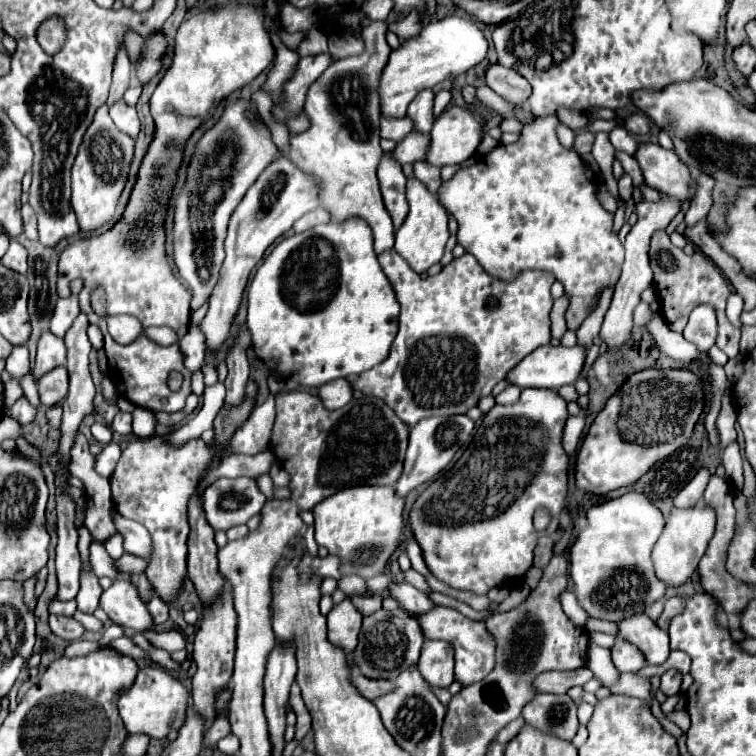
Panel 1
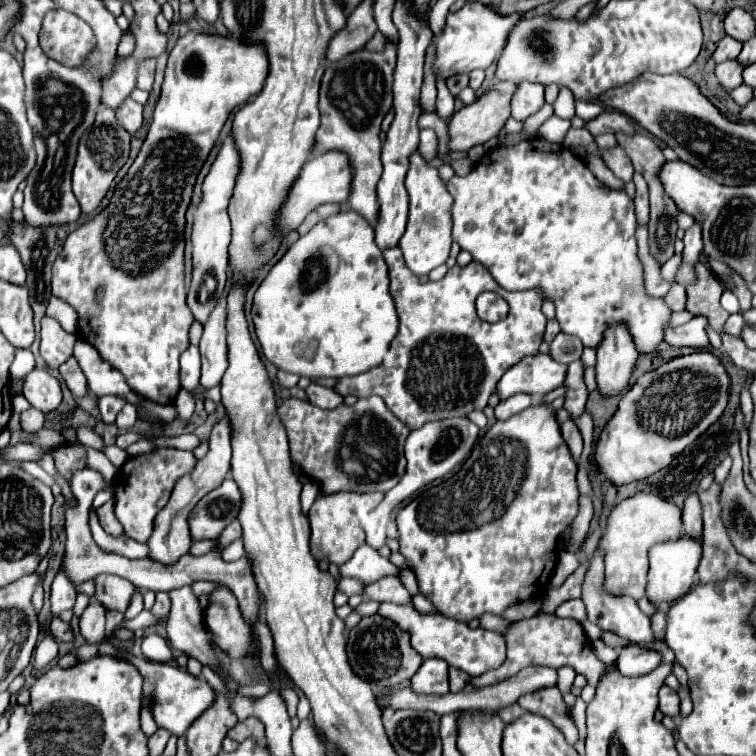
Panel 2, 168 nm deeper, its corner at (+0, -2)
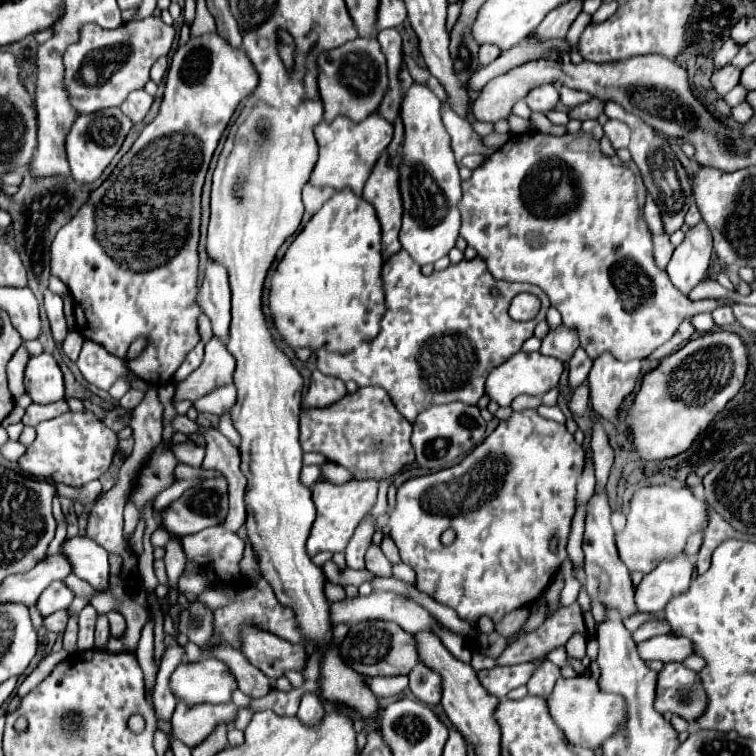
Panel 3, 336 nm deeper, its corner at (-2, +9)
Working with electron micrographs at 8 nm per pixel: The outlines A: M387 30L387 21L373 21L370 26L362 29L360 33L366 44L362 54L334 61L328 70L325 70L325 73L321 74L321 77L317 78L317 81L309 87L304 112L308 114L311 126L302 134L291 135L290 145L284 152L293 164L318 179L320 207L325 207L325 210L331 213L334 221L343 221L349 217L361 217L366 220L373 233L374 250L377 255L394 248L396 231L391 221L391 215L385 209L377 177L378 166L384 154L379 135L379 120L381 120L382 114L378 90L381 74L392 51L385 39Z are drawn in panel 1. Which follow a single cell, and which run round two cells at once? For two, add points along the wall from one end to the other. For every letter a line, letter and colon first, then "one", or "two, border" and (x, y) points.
A: one

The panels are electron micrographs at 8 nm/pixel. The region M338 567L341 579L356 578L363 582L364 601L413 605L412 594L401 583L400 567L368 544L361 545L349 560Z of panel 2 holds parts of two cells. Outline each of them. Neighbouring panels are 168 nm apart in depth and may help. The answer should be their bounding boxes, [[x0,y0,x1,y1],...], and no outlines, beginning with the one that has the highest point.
[[338,543,401,585],[364,576,413,605]]

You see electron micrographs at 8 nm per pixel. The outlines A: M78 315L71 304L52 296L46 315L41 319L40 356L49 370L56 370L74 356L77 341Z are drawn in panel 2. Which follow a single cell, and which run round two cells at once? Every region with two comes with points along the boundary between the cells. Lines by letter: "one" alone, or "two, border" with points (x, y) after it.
A: two, border (46, 315), (52, 316), (66, 331), (76, 334)

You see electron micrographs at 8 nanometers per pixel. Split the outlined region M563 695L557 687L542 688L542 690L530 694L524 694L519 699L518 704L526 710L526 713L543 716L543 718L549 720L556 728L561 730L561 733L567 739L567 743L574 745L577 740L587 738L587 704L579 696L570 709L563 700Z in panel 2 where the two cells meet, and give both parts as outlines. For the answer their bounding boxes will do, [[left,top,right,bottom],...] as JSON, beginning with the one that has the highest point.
[[518,687,578,745],[570,696,587,740]]

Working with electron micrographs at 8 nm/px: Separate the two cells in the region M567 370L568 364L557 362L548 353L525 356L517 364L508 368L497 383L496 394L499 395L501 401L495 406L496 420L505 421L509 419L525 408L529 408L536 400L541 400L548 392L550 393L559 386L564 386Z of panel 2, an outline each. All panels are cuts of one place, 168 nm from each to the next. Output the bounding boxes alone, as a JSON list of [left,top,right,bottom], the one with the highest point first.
[[496,354,568,401],[495,393,536,421]]

